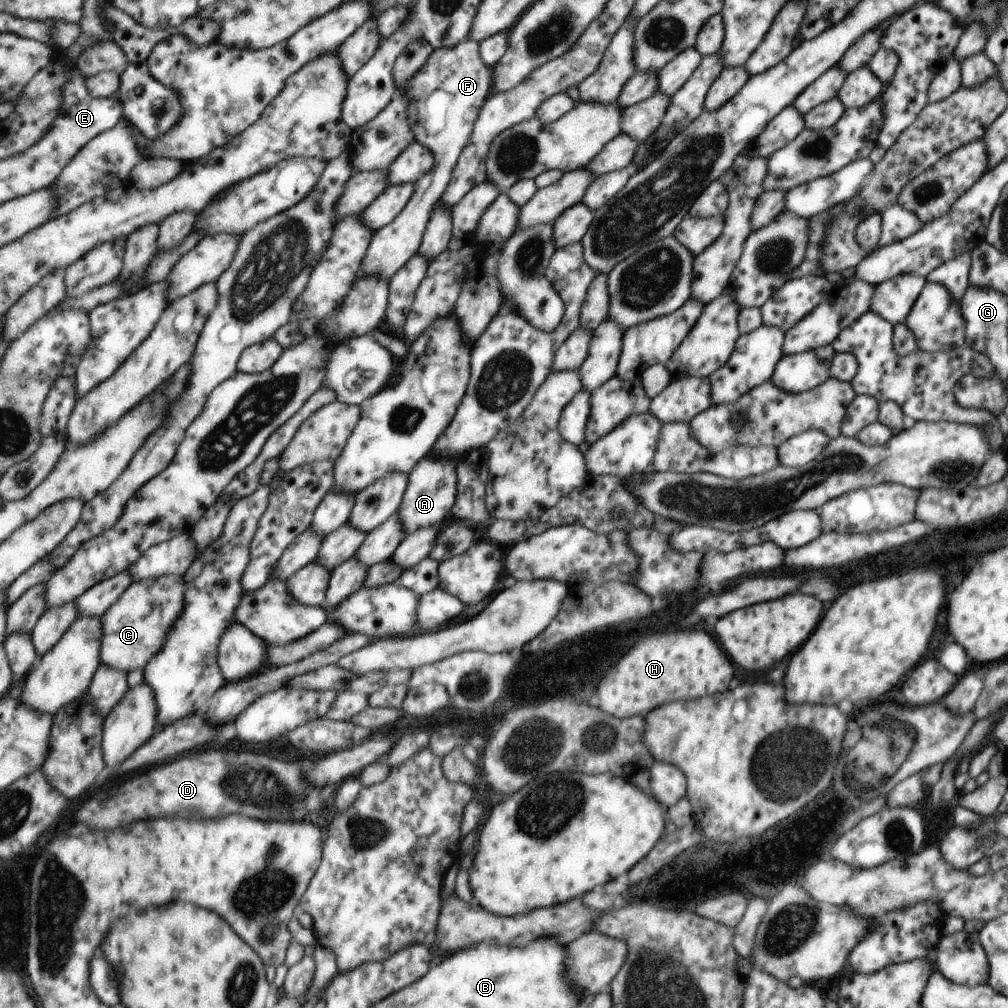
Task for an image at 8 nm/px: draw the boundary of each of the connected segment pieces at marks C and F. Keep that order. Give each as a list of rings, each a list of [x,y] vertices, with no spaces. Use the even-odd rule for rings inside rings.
[[[163,576],[134,581],[115,604],[101,617],[103,620],[102,664],[121,672],[145,669],[150,660],[163,650],[163,644],[181,618],[185,608],[183,576]]]
[[[461,41],[451,48],[432,49],[417,76],[413,74],[413,78],[401,88],[399,93],[409,98],[407,121],[413,138],[427,148],[431,156],[435,156],[435,166],[415,181],[413,196],[405,208],[389,224],[373,232],[354,280],[375,276],[388,285],[391,276],[417,254],[431,211],[449,186],[455,163],[470,140],[474,123],[481,113],[482,104],[492,92],[493,84],[494,73],[491,67],[483,64],[477,42]]]

